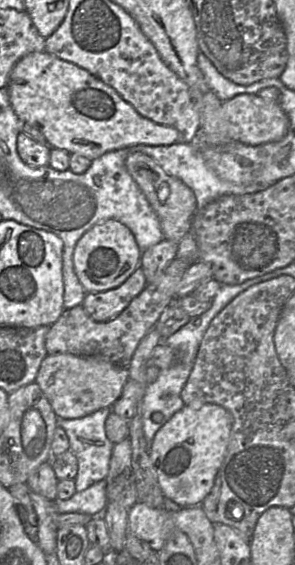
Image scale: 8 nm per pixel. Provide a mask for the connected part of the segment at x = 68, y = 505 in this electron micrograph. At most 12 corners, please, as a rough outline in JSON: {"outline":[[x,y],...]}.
{"outline":[[106,479],[69,499],[56,499],[58,513],[102,515]]}

